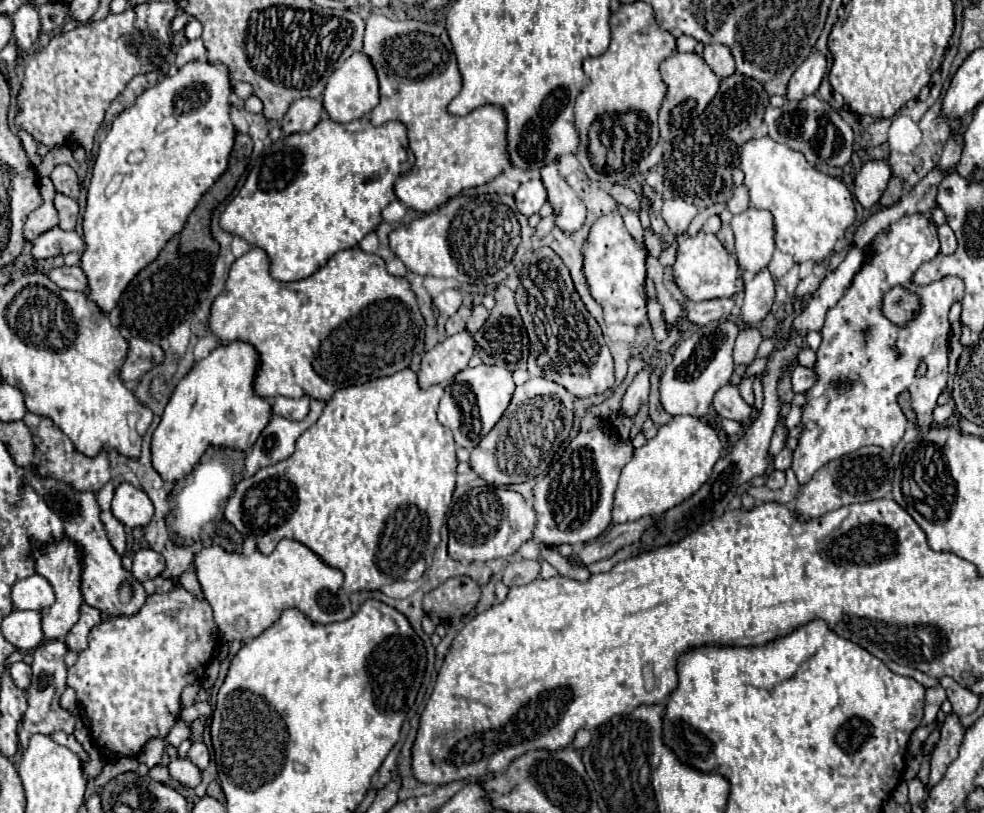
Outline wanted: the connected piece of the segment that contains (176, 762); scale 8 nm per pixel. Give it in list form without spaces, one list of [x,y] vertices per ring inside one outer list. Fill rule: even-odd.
[[[186,758],[170,760],[168,770],[170,770],[170,776],[174,780],[178,780],[182,786],[196,788],[200,784],[200,770],[190,760],[186,760]]]

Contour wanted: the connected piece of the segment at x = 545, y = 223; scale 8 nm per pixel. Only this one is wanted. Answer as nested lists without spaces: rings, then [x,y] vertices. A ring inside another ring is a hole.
[[[552,216],[550,218],[542,218],[538,222],[538,226],[534,228],[534,240],[542,240],[552,228],[554,228],[554,218]]]

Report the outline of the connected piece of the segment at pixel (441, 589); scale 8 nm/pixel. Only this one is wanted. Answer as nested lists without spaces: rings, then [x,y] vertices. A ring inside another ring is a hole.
[[[454,576],[424,596],[424,612],[436,622],[442,622],[442,618],[454,620],[466,616],[478,600],[480,586],[468,576]]]

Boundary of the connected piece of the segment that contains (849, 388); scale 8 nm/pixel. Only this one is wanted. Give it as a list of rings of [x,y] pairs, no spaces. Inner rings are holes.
[[[924,214],[904,216],[876,236],[874,248],[876,254],[854,276],[852,286],[846,290],[842,300],[828,310],[824,328],[820,330],[822,344],[816,352],[818,362],[814,364],[818,380],[806,392],[808,402],[802,406],[802,420],[800,420],[802,432],[792,458],[792,470],[800,484],[806,484],[820,466],[844,454],[850,454],[862,446],[876,444],[886,450],[896,446],[904,436],[904,412],[898,406],[896,398],[904,390],[910,390],[912,394],[912,408],[918,416],[918,426],[920,428],[932,426],[934,422],[932,410],[948,380],[948,330],[950,330],[948,312],[954,302],[962,300],[964,284],[954,276],[944,276],[928,286],[912,284],[912,274],[918,270],[918,266],[932,260],[940,252],[936,224]],[[894,286],[904,286],[906,290],[914,292],[920,298],[920,312],[910,320],[908,326],[902,328],[894,326],[886,316],[882,316],[882,298]],[[920,362],[924,362],[928,370],[924,376],[916,378],[916,368]]]

